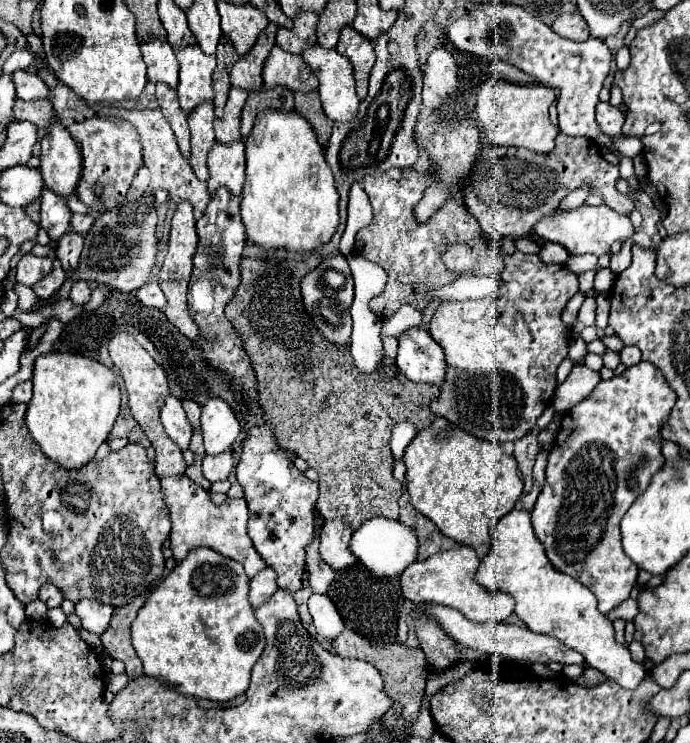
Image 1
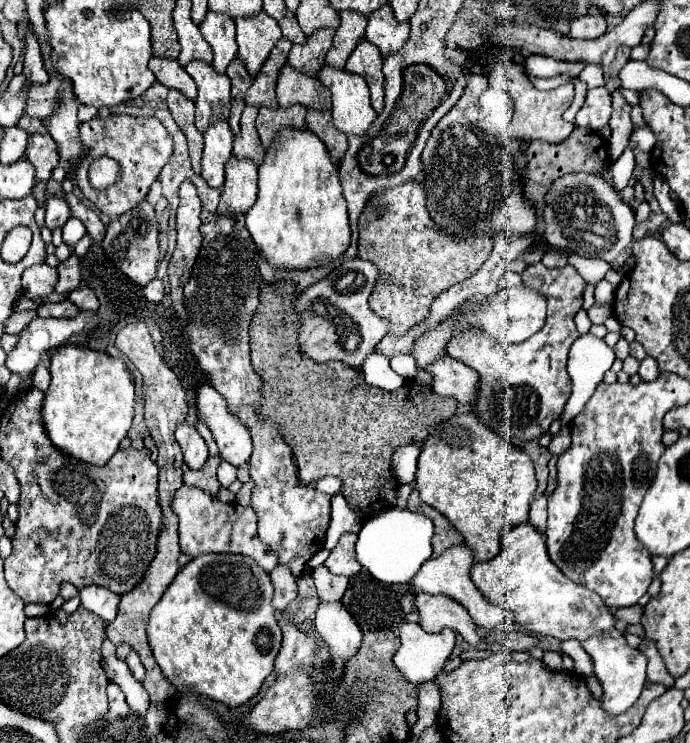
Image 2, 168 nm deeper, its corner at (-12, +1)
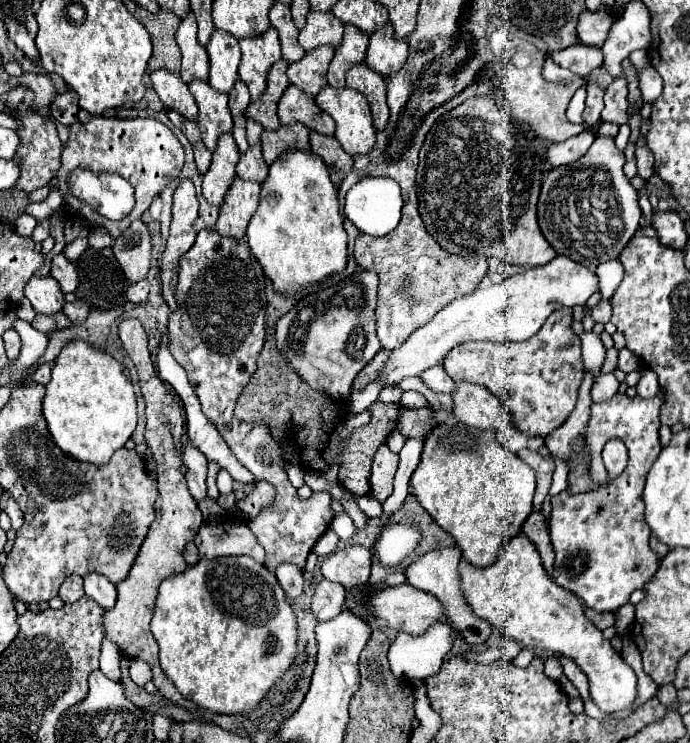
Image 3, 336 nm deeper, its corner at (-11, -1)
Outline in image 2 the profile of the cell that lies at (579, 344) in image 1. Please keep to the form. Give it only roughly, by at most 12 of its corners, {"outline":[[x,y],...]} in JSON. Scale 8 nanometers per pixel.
{"outline":[[590,333],[568,357],[568,425],[612,367],[614,349]]}

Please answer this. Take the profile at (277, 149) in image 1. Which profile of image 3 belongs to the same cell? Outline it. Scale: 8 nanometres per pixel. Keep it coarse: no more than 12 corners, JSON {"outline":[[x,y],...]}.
{"outline":[[313,151],[269,167],[247,243],[287,295],[347,267]]}

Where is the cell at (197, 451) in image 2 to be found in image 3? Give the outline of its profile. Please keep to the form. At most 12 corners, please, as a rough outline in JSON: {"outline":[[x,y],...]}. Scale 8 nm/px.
{"outline":[[191,443],[181,447],[185,479],[195,501],[207,495],[207,459]]}

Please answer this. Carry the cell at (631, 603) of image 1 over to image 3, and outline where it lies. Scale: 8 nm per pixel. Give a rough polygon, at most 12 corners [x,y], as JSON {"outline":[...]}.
{"outline":[[587,609],[587,617],[599,629],[615,623],[613,613],[597,613]]}

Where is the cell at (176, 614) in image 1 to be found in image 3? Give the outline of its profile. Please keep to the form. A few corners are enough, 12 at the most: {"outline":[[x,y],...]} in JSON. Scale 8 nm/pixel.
{"outline":[[251,557],[159,587],[151,633],[179,693],[245,715],[297,623]]}

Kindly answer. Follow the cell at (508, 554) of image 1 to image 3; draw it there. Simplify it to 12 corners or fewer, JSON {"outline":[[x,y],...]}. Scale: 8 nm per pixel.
{"outline":[[523,533],[477,569],[475,615],[523,647],[571,657],[601,713],[637,699],[635,671],[549,577]]}

